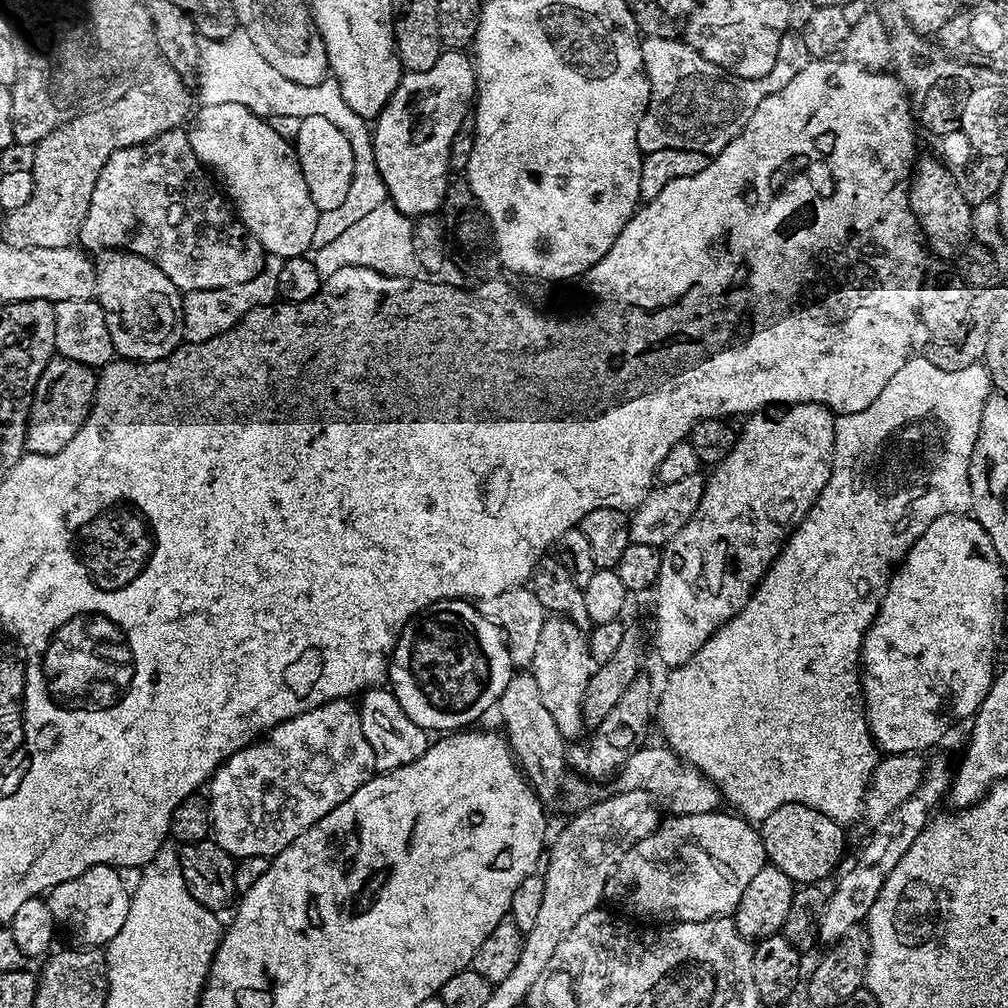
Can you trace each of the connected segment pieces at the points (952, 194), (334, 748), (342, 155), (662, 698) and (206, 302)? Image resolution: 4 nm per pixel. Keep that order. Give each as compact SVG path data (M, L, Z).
M927 154L915 161L910 172L908 205L916 216L916 223L926 241L929 253L936 256L955 257L965 244L969 243L972 231L972 205L962 198L954 178L946 166L935 155Z
M348 698L330 700L306 714L282 722L267 733L266 738L249 744L220 763L206 784L208 815L212 818L211 839L234 858L277 856L286 850L286 846L290 846L290 842L294 842L294 838L310 830L314 822L346 802L358 786L370 779L369 773L375 766L374 750L370 750L370 742L366 742L366 734L362 734L357 705Z
M306 116L299 121L296 128L296 140L294 139L294 151L296 161L302 170L302 178L306 180L306 190L314 202L314 206L319 212L335 210L337 206L342 206L346 200L346 193L350 190L350 182L354 174L354 150L350 150L350 142L334 122L330 122L321 116Z
M910 358L904 363L902 370L898 370L898 374L894 374L894 378L886 382L886 390L882 390L882 394L878 394L878 398L874 398L874 402L870 402L866 410L858 410L858 414L837 415L832 473L822 494L818 494L814 506L808 511L807 518L785 540L784 547L765 572L760 584L752 591L752 597L748 599L744 609L727 620L687 662L667 673L668 681L661 692L659 689L658 699L654 704L654 720L657 725L660 723L663 743L681 760L693 764L702 775L714 781L720 789L721 797L727 803L729 800L733 804L731 807L745 820L762 822L770 814L774 814L780 804L805 804L818 809L831 820L844 822L847 821L847 810L863 801L878 759L878 749L868 730L868 711L864 708L863 701L860 649L864 647L864 636L884 601L894 569L912 549L914 542L918 542L918 538L926 534L926 526L930 526L934 518L942 518L946 514L964 514L971 509L968 477L970 454L974 454L974 438L978 438L982 406L992 387L992 378L983 363L966 366L966 370L938 370L938 366L922 358Z
M268 256L264 261L264 269L250 282L242 282L238 286L226 286L214 290L194 290L182 296L182 336L187 343L206 342L226 330L230 330L250 310L263 308L277 299L276 283L281 259Z

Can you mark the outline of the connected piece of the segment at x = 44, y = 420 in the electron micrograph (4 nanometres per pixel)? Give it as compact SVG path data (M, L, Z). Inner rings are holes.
M63 358L50 361L52 372L44 378L44 384L38 384L32 395L32 407L28 410L28 431L24 433L24 447L34 454L58 454L74 434L86 422L84 404L91 408L88 392L96 395L97 373L82 362Z

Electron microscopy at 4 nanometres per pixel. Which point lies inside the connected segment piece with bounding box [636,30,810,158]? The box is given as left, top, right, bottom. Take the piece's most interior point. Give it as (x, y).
(692, 105)

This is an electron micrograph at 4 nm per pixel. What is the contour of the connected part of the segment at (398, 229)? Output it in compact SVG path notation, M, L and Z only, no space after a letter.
M391 202L370 210L370 214L350 225L335 242L315 249L316 269L321 278L342 270L342 266L366 266L378 270L387 276L415 277L421 271L418 254L414 254L414 234L412 233L413 217L402 214Z

